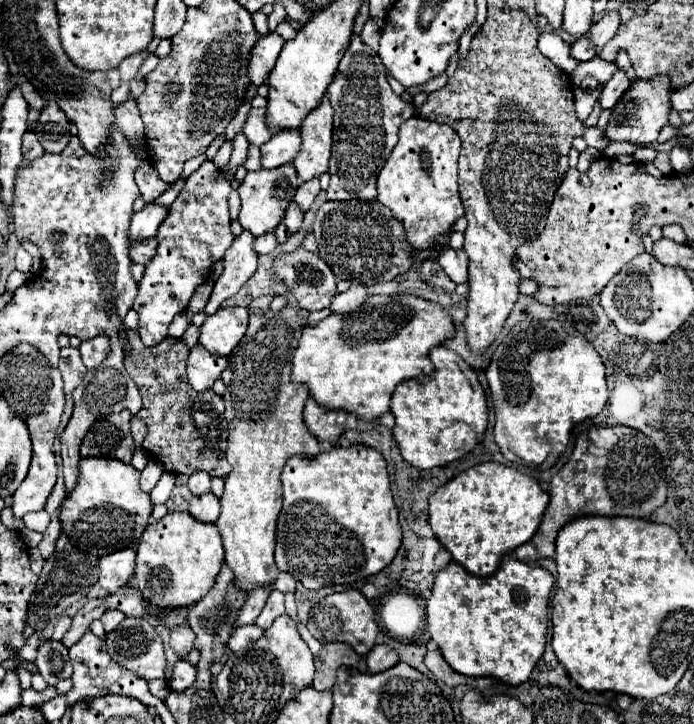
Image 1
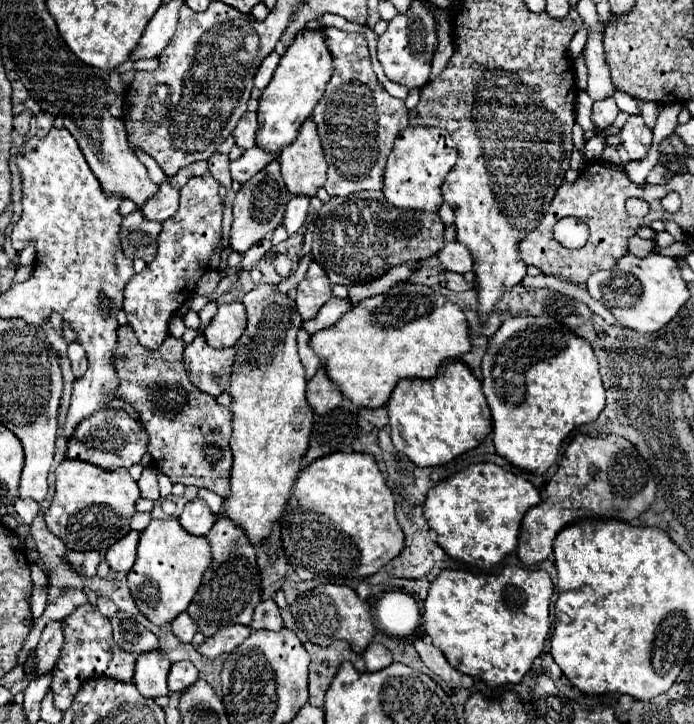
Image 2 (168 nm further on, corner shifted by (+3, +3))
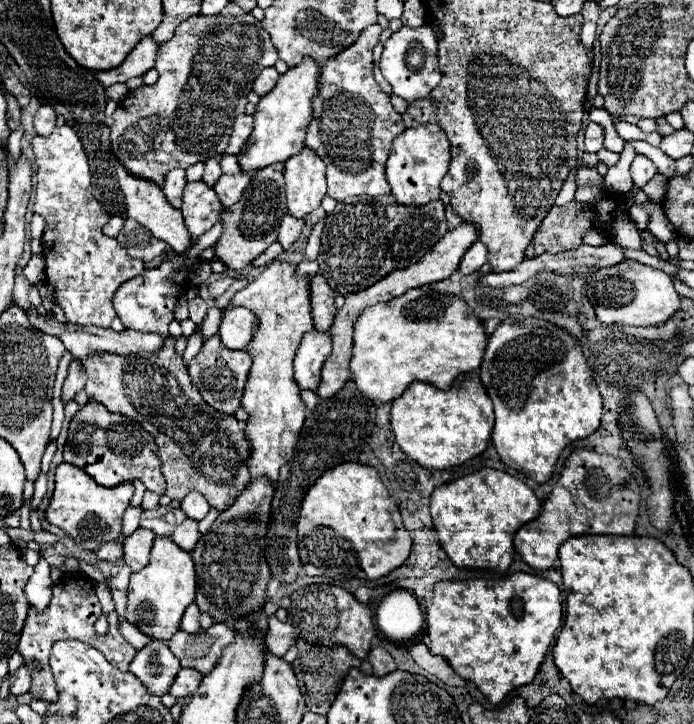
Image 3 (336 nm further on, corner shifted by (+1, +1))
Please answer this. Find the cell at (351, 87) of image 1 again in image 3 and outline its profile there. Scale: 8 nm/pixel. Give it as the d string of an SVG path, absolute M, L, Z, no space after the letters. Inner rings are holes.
M366 28L362 36L322 68L320 88L312 100L312 120L306 130L304 146L314 150L326 164L328 196L342 202L348 196L382 196L390 192L384 164L392 150L392 140L406 126L392 108L390 96L382 92L372 74L372 50L382 28Z

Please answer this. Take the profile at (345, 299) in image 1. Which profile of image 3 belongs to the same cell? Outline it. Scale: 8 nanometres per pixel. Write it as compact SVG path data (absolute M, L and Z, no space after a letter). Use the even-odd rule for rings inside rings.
M306 332L302 344L294 358L294 380L298 382L300 390L318 390L320 384L320 370L324 360L330 356L332 340L324 332Z

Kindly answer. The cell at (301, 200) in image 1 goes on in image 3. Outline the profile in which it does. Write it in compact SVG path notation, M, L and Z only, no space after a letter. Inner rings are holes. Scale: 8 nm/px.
M284 216L282 224L280 224L280 234L278 234L278 242L284 250L288 250L300 236L304 228L304 220L298 220L298 218L292 218L292 216Z

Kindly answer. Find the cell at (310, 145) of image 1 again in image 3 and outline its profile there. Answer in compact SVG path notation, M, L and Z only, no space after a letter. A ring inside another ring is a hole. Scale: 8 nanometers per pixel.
M304 148L284 166L288 214L306 218L326 196L326 164L310 148Z

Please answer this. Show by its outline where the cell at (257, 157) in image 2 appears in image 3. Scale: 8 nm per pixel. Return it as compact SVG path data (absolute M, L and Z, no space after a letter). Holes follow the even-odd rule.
M238 172L234 176L224 174L224 176L218 178L218 182L214 186L214 192L216 192L222 208L230 208L240 200L240 194L248 186L250 178L252 178L252 174L248 174L248 172Z

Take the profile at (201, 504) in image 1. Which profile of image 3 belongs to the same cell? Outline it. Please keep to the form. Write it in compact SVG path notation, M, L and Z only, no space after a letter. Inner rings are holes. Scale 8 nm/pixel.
M184 520L180 526L176 526L176 530L174 530L174 534L172 534L172 540L174 540L174 544L178 544L182 550L186 550L186 552L190 552L194 546L196 546L196 542L198 542L198 538L200 538L200 532L198 532L198 522L196 520Z

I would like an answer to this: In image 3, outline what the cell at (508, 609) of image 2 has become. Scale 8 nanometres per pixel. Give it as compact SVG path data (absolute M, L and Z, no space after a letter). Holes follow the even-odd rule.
M526 572L490 580L442 580L434 586L432 604L426 610L430 652L446 658L452 670L476 684L492 704L500 704L508 692L534 680L560 624L558 586Z

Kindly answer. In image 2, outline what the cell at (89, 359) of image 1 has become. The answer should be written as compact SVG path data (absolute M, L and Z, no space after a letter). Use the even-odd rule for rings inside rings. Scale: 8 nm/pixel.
M72 342L72 344L68 346L68 358L70 358L70 362L72 362L74 376L76 376L76 378L84 376L86 366L88 366L88 356L84 354L84 348L80 346L80 342Z

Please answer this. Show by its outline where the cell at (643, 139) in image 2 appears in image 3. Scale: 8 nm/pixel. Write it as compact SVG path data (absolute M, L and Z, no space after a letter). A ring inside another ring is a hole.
M636 156L634 162L632 162L632 182L634 182L634 188L640 190L644 188L644 184L656 174L656 166L652 160L648 160L646 156Z

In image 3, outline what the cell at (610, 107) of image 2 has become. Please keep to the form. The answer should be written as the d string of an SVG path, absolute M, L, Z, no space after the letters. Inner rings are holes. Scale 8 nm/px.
M588 122L586 130L584 130L584 150L586 152L598 152L602 148L602 142L604 142L604 134L602 134L602 128L594 122Z

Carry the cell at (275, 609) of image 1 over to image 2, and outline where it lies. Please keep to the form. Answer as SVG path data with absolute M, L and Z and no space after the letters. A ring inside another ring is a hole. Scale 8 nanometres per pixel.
M264 600L256 606L254 610L254 618L250 624L254 630L260 628L268 628L268 630L280 630L284 626L284 620L280 616L280 608L274 600Z

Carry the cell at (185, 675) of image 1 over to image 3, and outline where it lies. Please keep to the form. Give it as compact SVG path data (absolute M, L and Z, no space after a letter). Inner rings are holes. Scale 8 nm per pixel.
M182 668L170 688L170 694L174 698L186 698L186 696L192 696L198 686L202 682L202 674L196 672L196 670L190 670L190 668Z

